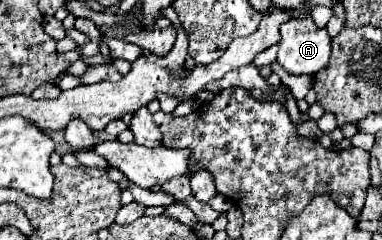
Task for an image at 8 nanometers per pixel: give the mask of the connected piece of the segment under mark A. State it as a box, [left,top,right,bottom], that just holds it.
[277,17,331,75]

